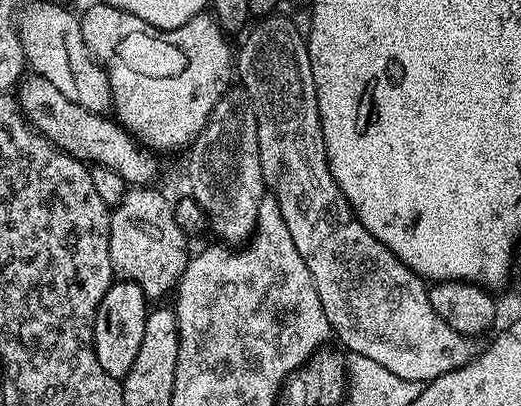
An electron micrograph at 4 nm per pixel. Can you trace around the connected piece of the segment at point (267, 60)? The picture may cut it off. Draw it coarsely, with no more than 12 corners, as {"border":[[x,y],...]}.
{"border":[[258,20],[235,73],[259,163],[330,330],[428,383],[475,356],[359,223],[309,46]]}

